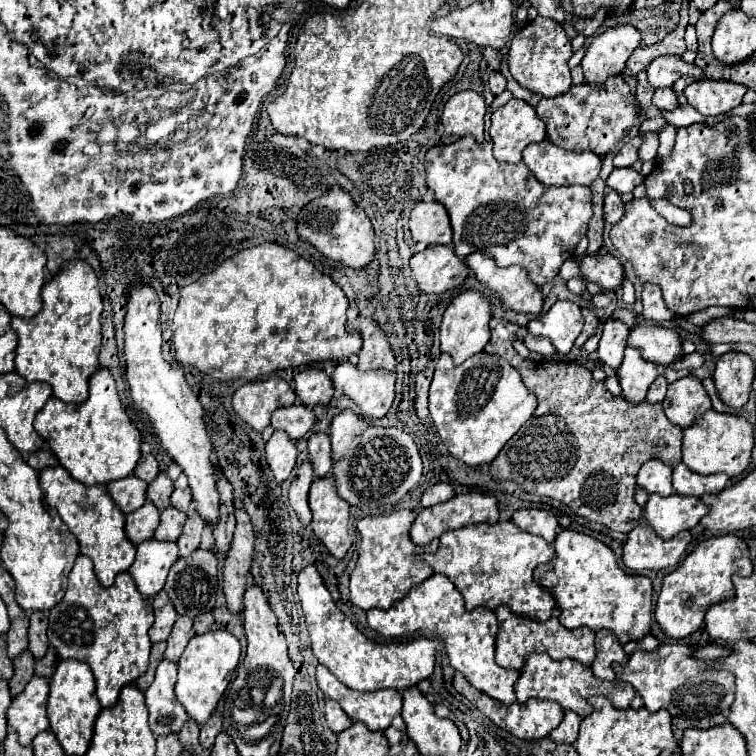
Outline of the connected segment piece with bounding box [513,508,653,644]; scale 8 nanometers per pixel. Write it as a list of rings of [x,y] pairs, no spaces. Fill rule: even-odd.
[[[521,508],[513,512],[513,522],[531,534],[543,536],[549,544],[553,542],[555,558],[549,564],[535,568],[535,582],[549,588],[561,608],[561,624],[565,628],[587,626],[591,630],[609,628],[615,632],[617,640],[625,644],[631,638],[643,638],[651,628],[651,606],[653,590],[647,576],[627,574],[619,568],[615,552],[601,540],[575,530],[559,530],[557,518],[545,510]]]

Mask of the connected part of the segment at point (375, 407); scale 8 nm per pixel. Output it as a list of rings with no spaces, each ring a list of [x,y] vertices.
[[[343,362],[335,368],[331,380],[335,388],[341,388],[343,394],[357,404],[359,414],[367,420],[383,418],[393,404],[395,372],[359,372],[349,362]]]

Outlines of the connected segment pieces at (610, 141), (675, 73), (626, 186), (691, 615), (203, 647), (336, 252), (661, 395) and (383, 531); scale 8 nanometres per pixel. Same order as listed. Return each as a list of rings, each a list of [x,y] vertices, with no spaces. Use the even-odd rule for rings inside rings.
[[[623,76],[609,78],[603,88],[589,84],[571,86],[569,92],[555,98],[541,98],[535,110],[547,126],[547,138],[555,146],[563,150],[591,150],[599,156],[611,152],[633,132],[637,122],[647,118]]]
[[[681,56],[655,58],[647,68],[647,78],[653,88],[673,86],[681,76],[693,76],[699,80],[703,76],[703,72],[695,64],[683,62]]]
[[[615,168],[609,176],[607,176],[607,186],[611,190],[615,190],[617,194],[625,194],[631,192],[635,186],[643,184],[643,176],[639,172],[635,172],[633,168]]]
[[[727,534],[697,544],[695,550],[683,560],[683,564],[663,578],[663,588],[659,592],[655,606],[655,620],[661,626],[663,634],[679,640],[699,630],[707,606],[733,596],[731,576],[733,574],[749,576],[751,572],[753,564],[749,558],[749,548],[741,538]]]
[[[209,630],[207,634],[197,634],[189,640],[185,652],[179,658],[179,674],[175,684],[175,696],[187,710],[189,718],[193,718],[197,724],[205,724],[211,716],[213,708],[217,706],[219,698],[223,696],[233,670],[239,664],[241,656],[241,644],[239,640],[225,632],[225,630]]]
[[[339,186],[331,188],[325,196],[305,204],[297,216],[297,234],[301,240],[313,244],[325,258],[343,266],[363,268],[373,260],[373,228],[365,212],[357,212],[353,198]]]
[[[659,375],[650,386],[646,395],[646,400],[652,404],[662,402],[666,396],[667,389],[667,380],[662,375]]]
[[[397,510],[389,516],[359,520],[357,530],[361,534],[361,546],[355,570],[351,574],[349,594],[351,602],[361,610],[371,610],[371,608],[389,610],[389,606],[405,598],[413,586],[421,584],[433,574],[431,566],[425,566],[415,560],[415,554],[423,552],[423,548],[413,544],[409,536],[409,528],[415,516],[417,514],[413,510]]]

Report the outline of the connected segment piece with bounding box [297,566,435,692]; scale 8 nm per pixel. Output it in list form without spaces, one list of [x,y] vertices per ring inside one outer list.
[[[305,566],[299,572],[297,580],[299,580],[297,594],[301,598],[301,608],[305,614],[307,628],[309,628],[313,654],[345,686],[355,688],[359,692],[373,692],[373,690],[383,690],[383,688],[393,688],[397,692],[403,692],[405,688],[411,688],[433,674],[435,646],[431,640],[415,638],[405,644],[385,644],[365,638],[351,624],[351,620],[335,606],[315,566]]]

